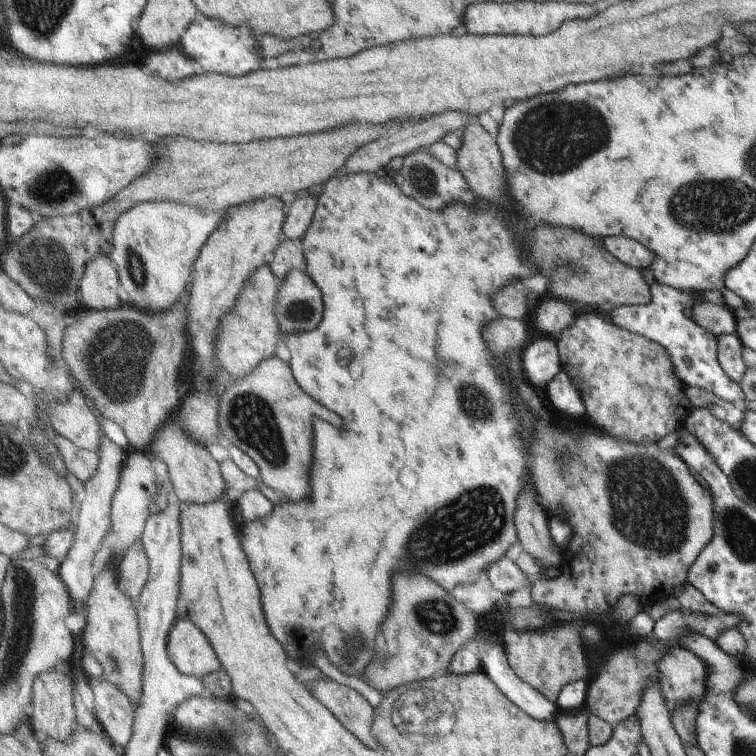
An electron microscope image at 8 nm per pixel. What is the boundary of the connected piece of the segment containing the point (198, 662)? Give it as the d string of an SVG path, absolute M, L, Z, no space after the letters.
M179 618L169 634L169 655L185 674L204 678L222 670L222 662L206 633L197 624Z

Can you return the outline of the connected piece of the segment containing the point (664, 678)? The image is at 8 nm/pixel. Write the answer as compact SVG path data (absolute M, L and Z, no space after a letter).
M677 644L670 646L655 665L670 712L678 705L703 701L707 667L695 654Z

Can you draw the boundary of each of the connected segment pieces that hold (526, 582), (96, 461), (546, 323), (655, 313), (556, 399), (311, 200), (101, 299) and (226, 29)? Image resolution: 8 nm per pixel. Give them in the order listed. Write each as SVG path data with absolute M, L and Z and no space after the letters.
M505 556L498 563L491 565L486 573L496 590L506 595L530 588L534 580L523 573L515 561L511 561Z
M46 426L46 430L51 440L56 442L56 448L63 456L66 466L77 478L87 483L101 466L101 455L97 451L83 449L75 442L55 433L52 426Z
M544 297L535 304L534 331L556 338L560 331L566 330L576 318L576 309L572 304L558 297Z
M654 284L651 292L652 300L648 304L620 305L611 310L608 315L614 323L626 330L658 341L658 344L661 344L673 358L675 373L683 383L705 388L722 400L745 399L741 385L731 380L718 363L717 337L703 329L691 315L695 303L724 305L721 290L713 288L691 295L668 285Z
M563 370L558 371L545 386L548 403L551 403L558 412L564 412L572 418L586 416L584 402L578 394L570 377Z
M310 193L301 194L290 202L289 214L285 224L286 238L301 242L304 233L307 234L316 210L317 196Z
M98 255L87 264L81 282L83 308L103 311L122 306L120 284L122 281L117 262L110 255Z
M201 13L200 18L182 37L181 48L200 66L202 73L222 73L230 76L240 76L252 71L258 71L266 55L261 54L259 37L254 34L250 25L239 27L225 23L223 20L206 16Z

